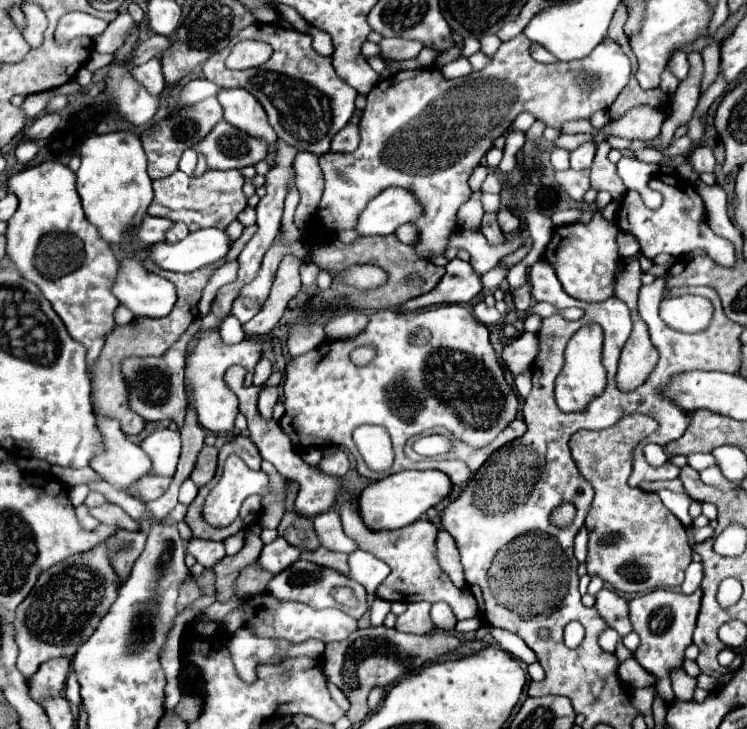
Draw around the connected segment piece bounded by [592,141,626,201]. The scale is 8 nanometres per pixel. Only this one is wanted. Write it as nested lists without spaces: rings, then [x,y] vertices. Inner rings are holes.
[[[602,141],[598,145],[598,151],[592,163],[592,189],[608,191],[612,199],[620,201],[626,193],[626,187],[616,173],[616,165],[608,159],[608,153],[610,153],[610,145],[608,141]]]

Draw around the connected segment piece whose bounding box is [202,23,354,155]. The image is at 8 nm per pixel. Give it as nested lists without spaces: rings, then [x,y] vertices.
[[[254,23],[242,29],[222,51],[214,53],[202,67],[204,77],[218,87],[246,87],[244,71],[226,69],[224,61],[230,53],[230,47],[242,39],[258,39],[268,43],[274,53],[264,63],[264,73],[274,71],[274,75],[264,75],[264,91],[250,91],[266,109],[268,121],[274,127],[278,139],[296,147],[298,151],[310,151],[314,155],[324,155],[330,151],[332,137],[348,125],[354,113],[354,87],[342,81],[334,67],[332,59],[316,53],[310,43],[310,35],[296,29],[284,29],[278,23]]]

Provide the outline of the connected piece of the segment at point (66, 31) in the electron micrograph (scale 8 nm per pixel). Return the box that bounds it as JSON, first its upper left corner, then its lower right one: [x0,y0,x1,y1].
[54,13,106,45]

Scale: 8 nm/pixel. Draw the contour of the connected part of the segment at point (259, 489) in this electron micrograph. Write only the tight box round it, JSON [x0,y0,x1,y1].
[202,455,290,529]

